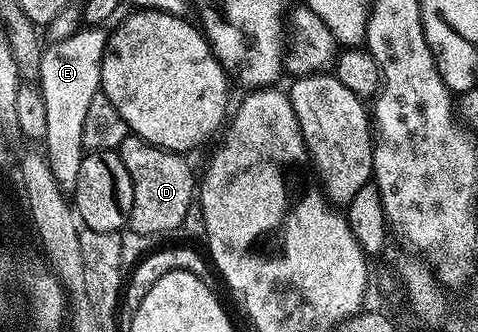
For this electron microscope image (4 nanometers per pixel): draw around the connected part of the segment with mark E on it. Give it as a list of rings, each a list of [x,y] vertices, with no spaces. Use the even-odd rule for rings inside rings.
[[[103,26],[76,29],[66,37],[49,42],[43,48],[36,68],[44,105],[47,106],[47,132],[42,146],[58,186],[67,193],[73,192],[86,154],[83,145],[85,114],[92,97],[101,90],[103,56],[108,43],[109,32]]]

